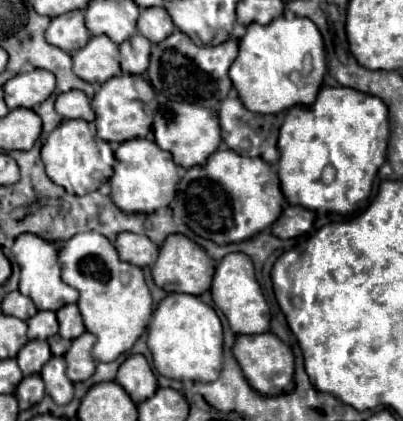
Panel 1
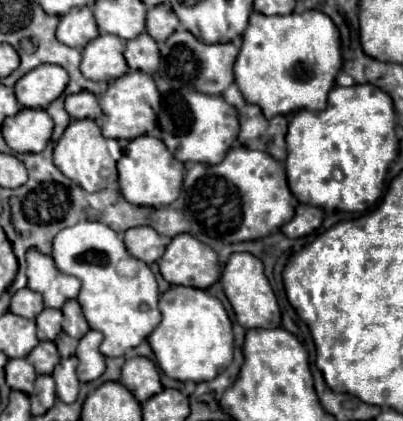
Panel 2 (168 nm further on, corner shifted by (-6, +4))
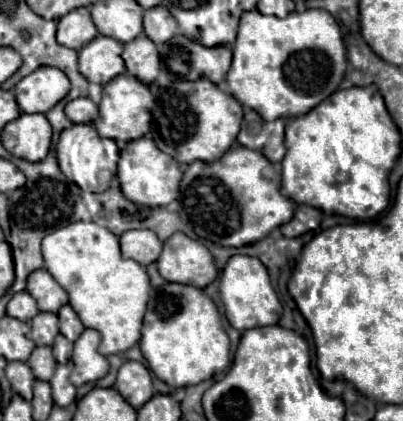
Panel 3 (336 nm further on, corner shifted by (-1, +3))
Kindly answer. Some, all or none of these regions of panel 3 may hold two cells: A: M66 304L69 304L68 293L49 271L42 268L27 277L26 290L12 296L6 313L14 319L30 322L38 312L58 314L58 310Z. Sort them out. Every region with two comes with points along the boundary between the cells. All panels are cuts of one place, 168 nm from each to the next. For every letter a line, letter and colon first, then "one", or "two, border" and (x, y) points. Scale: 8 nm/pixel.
A: two, border (25, 291), (33, 298), (39, 311)

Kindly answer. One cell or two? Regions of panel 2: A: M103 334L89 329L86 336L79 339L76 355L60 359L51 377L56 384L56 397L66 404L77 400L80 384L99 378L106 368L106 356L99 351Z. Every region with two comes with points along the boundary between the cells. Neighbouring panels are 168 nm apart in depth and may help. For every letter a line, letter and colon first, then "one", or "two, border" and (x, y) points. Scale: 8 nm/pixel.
A: two, border (76, 355), (75, 374), (80, 383)

